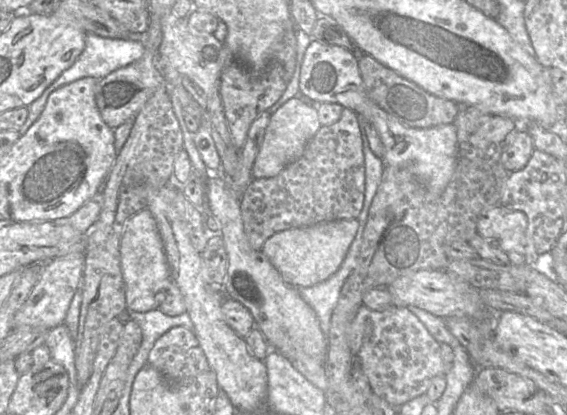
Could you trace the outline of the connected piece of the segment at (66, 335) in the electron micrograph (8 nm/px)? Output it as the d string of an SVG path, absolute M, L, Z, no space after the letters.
M61 324L47 333L45 346L49 349L51 360L62 365L71 384L77 384L75 368L75 343L68 328Z

